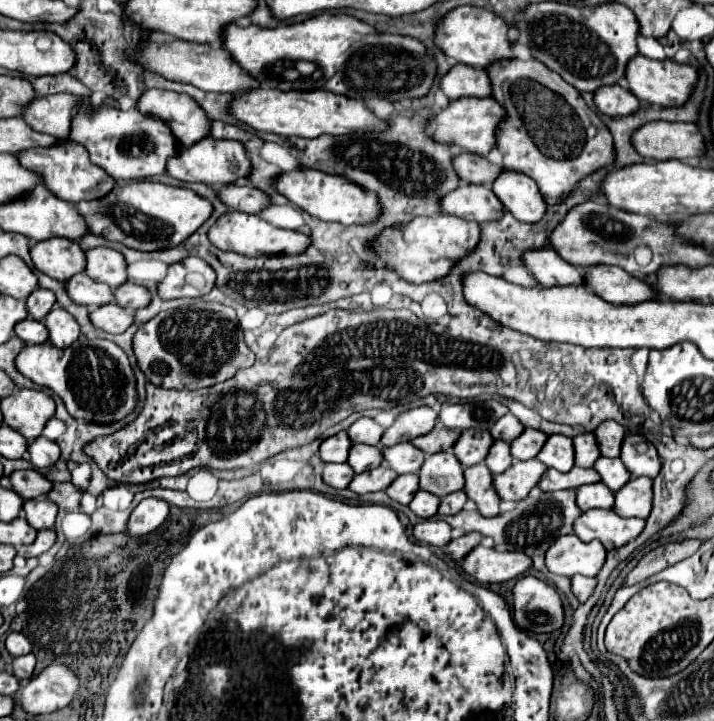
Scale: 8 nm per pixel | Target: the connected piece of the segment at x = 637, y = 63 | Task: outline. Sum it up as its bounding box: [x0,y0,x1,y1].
[625,55,697,107]

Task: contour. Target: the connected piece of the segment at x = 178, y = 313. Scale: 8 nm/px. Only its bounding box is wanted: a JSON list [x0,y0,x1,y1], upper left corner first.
[133,301,255,389]

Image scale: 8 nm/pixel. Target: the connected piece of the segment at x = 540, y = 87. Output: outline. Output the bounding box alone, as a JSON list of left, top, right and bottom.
[487,59,613,205]

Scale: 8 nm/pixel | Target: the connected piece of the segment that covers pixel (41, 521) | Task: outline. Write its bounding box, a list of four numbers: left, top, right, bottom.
[23,497,57,529]

